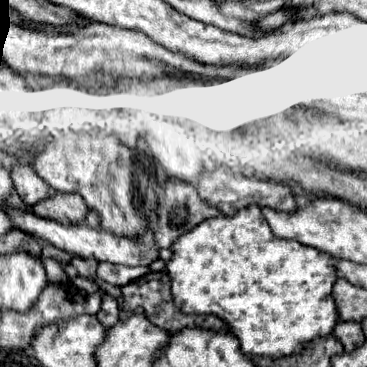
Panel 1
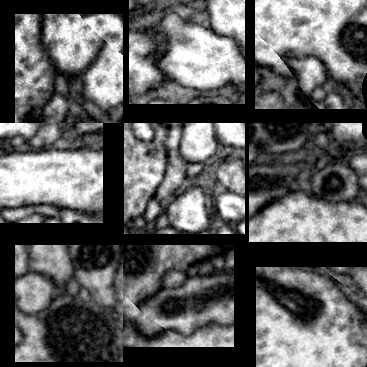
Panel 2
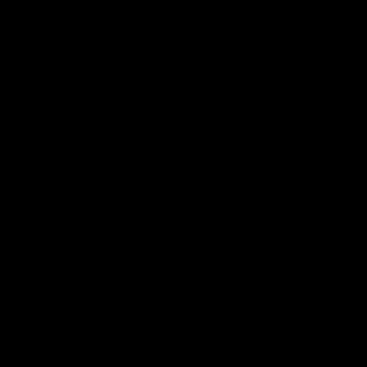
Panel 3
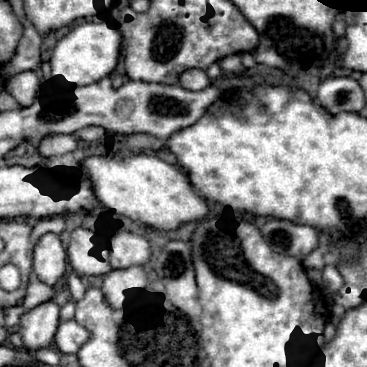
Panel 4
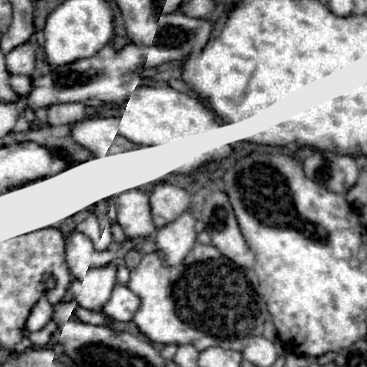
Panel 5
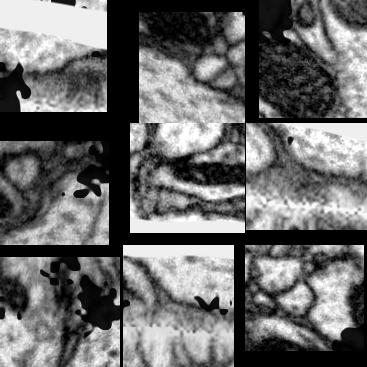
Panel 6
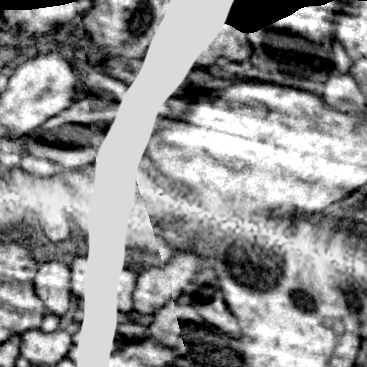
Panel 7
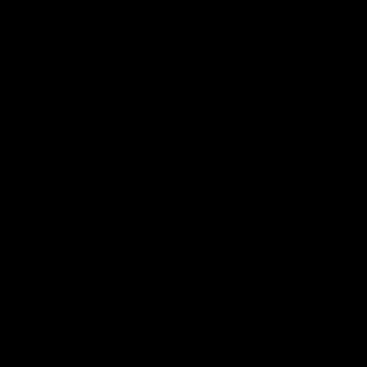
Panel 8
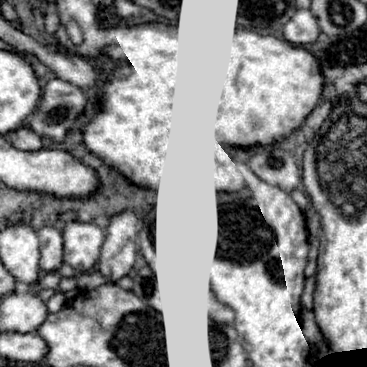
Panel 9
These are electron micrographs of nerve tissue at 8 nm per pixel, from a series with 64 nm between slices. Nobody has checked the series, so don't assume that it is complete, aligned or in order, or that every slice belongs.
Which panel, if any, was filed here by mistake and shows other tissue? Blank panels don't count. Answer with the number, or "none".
1

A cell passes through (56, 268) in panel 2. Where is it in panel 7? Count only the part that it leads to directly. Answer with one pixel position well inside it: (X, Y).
(156, 287)

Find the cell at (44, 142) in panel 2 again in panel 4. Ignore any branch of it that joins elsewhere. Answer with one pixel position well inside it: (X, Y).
(62, 145)

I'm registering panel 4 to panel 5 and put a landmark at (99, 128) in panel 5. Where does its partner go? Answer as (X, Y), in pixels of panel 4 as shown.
(89, 160)

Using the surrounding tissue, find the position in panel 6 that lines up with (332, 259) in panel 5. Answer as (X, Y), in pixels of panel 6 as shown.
(28, 330)

